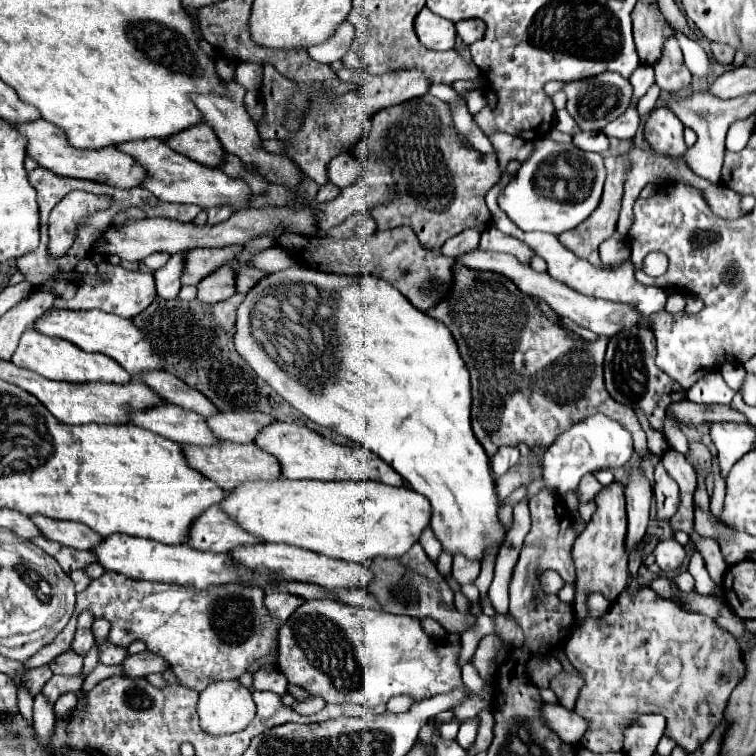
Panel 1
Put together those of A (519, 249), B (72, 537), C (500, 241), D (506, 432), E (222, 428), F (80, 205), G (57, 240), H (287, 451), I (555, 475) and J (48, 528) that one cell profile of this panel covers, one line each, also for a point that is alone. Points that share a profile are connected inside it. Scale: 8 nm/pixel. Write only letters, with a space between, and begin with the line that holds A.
A C
B J
D
E
F G
H
I

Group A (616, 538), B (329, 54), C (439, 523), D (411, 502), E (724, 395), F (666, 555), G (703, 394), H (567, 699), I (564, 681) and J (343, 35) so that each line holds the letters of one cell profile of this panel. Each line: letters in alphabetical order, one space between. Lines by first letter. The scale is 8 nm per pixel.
A
B J
C
D
E G
F
H I

